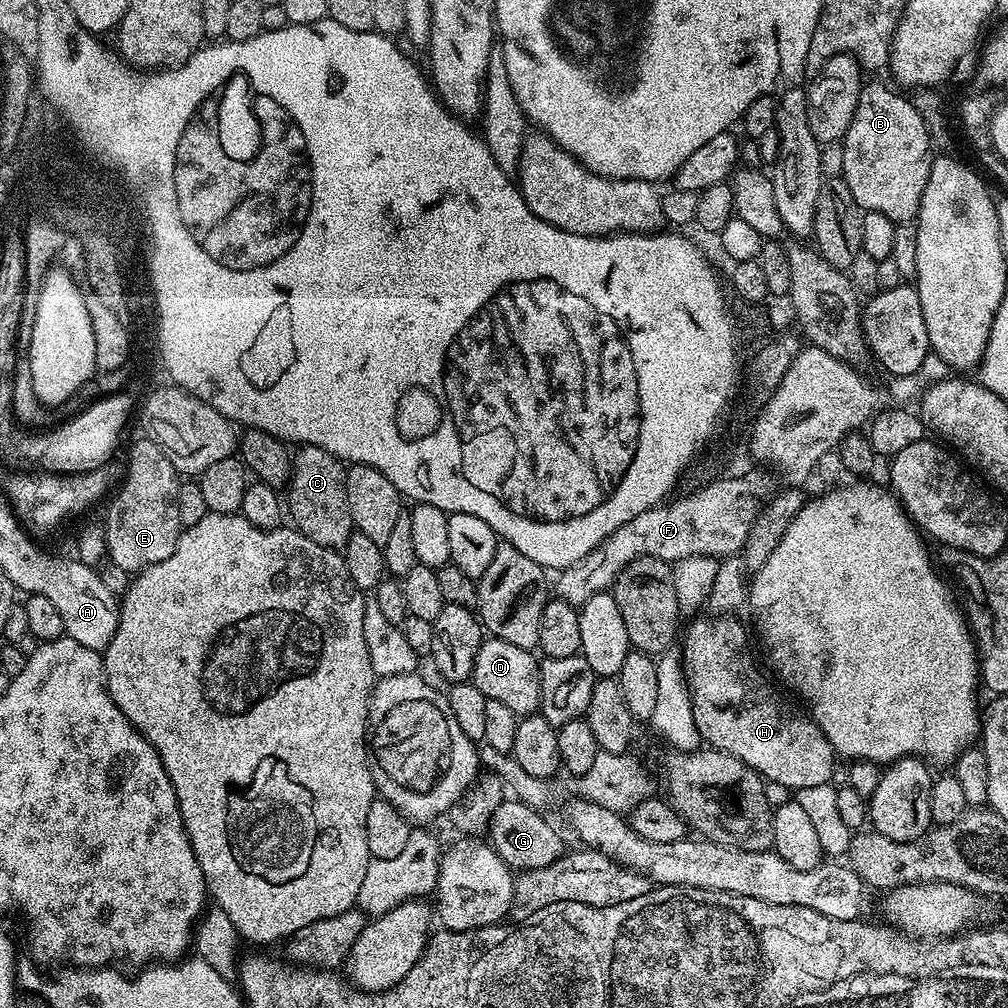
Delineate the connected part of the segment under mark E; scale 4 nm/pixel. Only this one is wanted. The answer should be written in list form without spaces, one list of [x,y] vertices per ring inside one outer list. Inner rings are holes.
[[[141,438],[129,450],[128,473],[104,520],[107,559],[111,564],[135,574],[174,554],[174,546],[178,546],[182,531],[176,501],[180,485],[175,466],[154,441]]]

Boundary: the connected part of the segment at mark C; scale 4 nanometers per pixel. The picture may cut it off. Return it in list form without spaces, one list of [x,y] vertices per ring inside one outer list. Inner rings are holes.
[[[305,444],[297,447],[292,458],[292,479],[286,485],[286,512],[296,531],[310,538],[310,542],[343,549],[354,531],[346,494],[345,461],[318,446]]]

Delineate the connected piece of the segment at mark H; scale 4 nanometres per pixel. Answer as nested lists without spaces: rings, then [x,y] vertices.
[[[731,616],[705,618],[688,632],[682,647],[684,678],[688,682],[688,693],[692,696],[692,709],[696,715],[696,727],[701,737],[708,740],[713,749],[729,752],[734,758],[746,762],[769,785],[780,784],[789,790],[799,790],[810,786],[822,786],[833,778],[838,757],[830,746],[826,734],[816,725],[816,721],[803,707],[795,708],[774,685],[768,684],[760,673],[752,648],[748,645],[748,632]]]

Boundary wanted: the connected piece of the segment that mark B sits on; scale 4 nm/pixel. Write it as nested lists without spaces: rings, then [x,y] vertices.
[[[865,83],[842,143],[845,150],[842,179],[850,186],[854,202],[865,212],[886,214],[895,224],[915,221],[930,178],[934,149],[923,114],[913,101],[891,92],[884,84]]]

